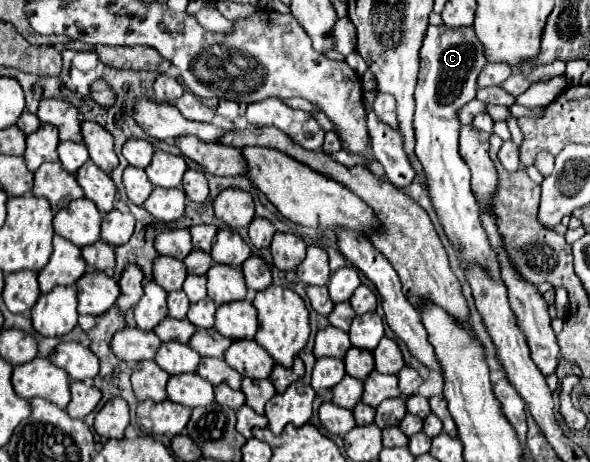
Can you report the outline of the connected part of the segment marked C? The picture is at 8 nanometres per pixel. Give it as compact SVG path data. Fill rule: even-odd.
M430 25L420 49L420 73L416 85L416 155L422 161L426 173L426 187L438 219L454 245L456 253L466 261L482 263L492 277L500 277L500 265L488 237L480 225L480 211L470 187L470 171L464 159L458 155L458 131L460 119L458 111L476 97L476 77L488 63L484 59L484 45L476 39L472 27L434 27Z

